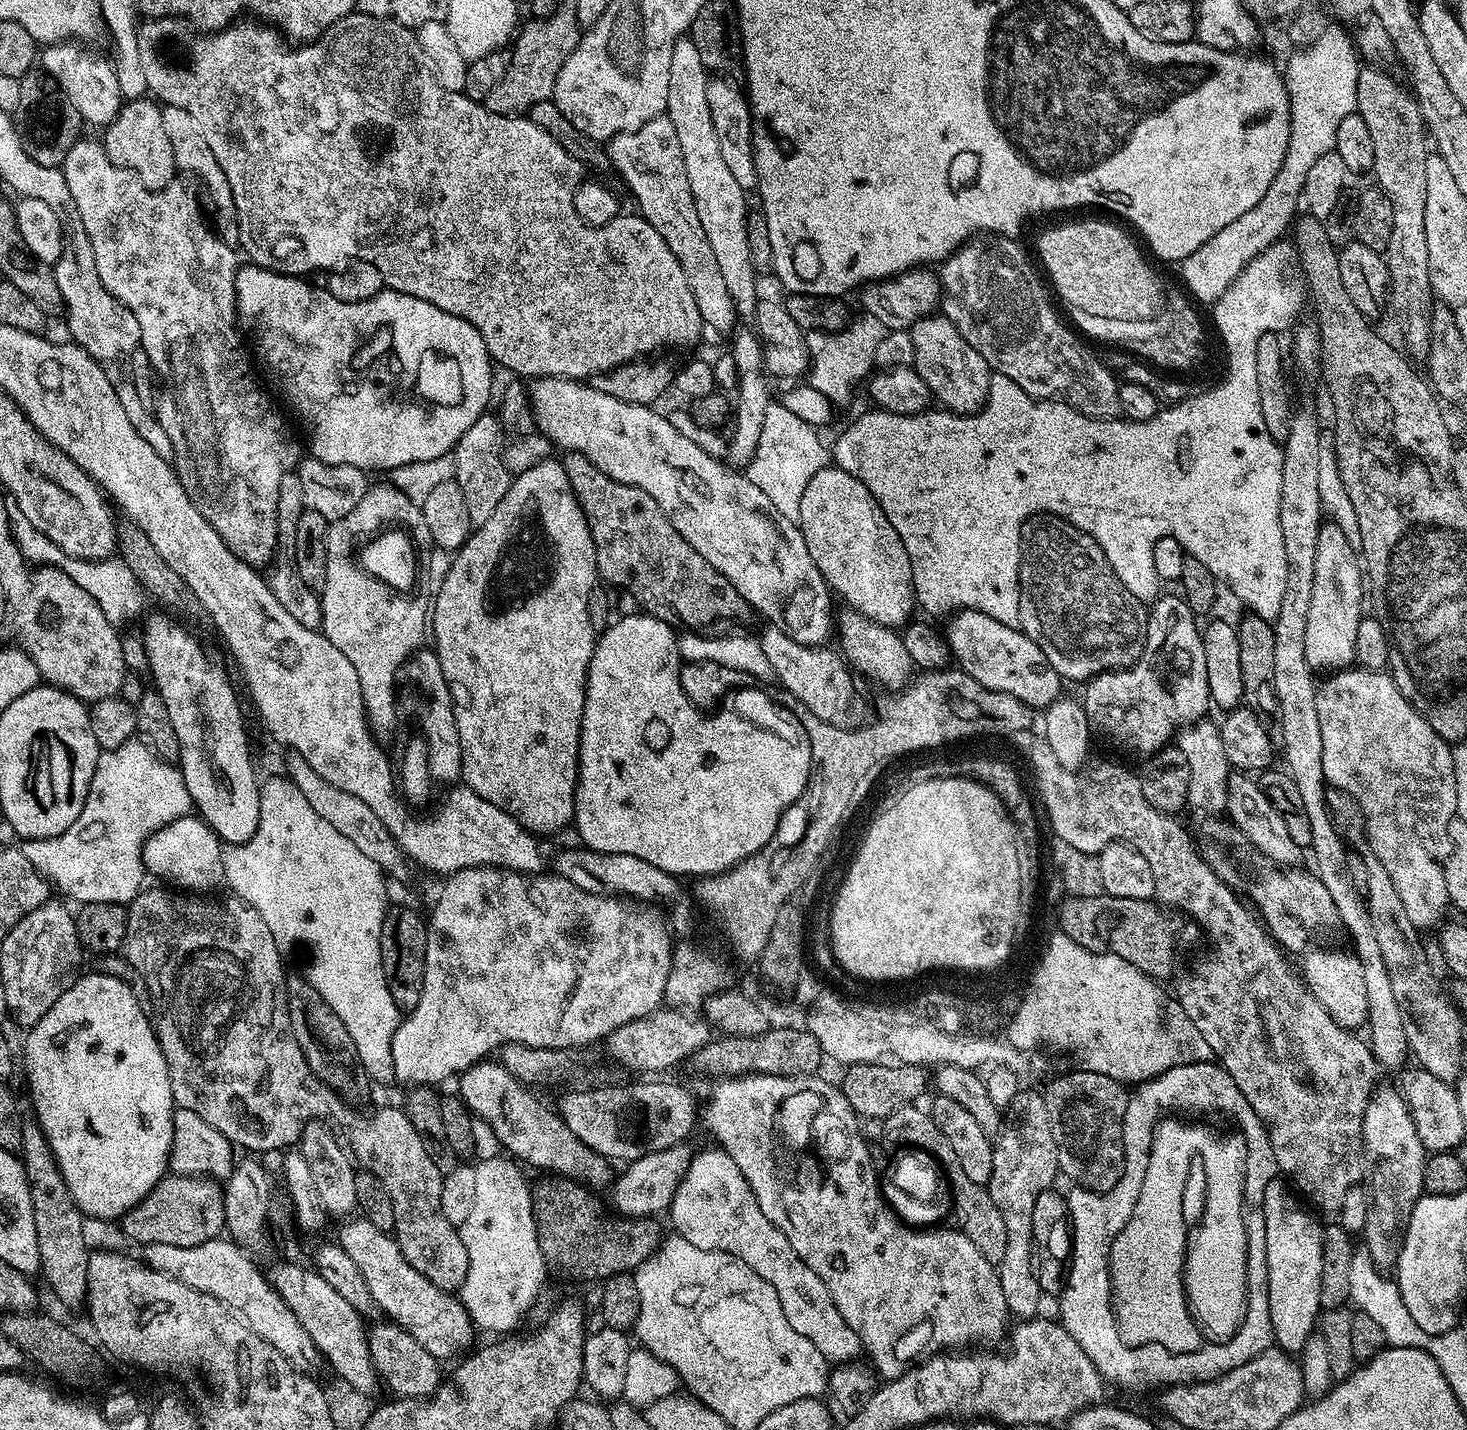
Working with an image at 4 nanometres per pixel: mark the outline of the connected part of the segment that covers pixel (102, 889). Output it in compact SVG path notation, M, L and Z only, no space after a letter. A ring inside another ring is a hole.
M136 738L109 752L101 751L88 797L82 806L82 814L78 814L74 826L70 826L70 830L54 838L23 841L22 851L26 854L28 861L48 879L49 885L55 891L57 888L62 895L73 896L80 904L93 904L94 902L110 902L125 906L131 904L132 900L140 895L142 885L145 883L143 882L144 876L146 877L144 841L157 828L164 827L166 823L164 808L172 804L172 788L164 784L164 776L173 775L175 777L177 772L178 768L175 763L161 758L147 744ZM128 776L140 776L141 782L150 791L156 792L149 798L148 808L143 808L140 804L128 805Z

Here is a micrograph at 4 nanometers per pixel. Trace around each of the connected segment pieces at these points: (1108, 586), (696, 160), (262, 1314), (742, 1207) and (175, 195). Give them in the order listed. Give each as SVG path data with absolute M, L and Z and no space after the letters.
M1037 514L1029 516L1025 520L1020 531L1020 597L1018 598L1020 622L1018 627L1040 647L1042 654L1046 654L1048 665L1061 678L1065 681L1087 682L1100 672L1115 672L1118 668L1131 666L1144 653L1144 636L1148 633L1148 613L1149 609L1146 607L1145 601L1134 598L1134 594L1130 594L1130 590L1126 590L1126 586L1122 586L1120 576L1110 566L1102 546L1098 546L1098 542L1094 542L1094 538L1090 538L1090 534L1078 530L1078 526L1074 526L1071 520L1055 514Z
M690 38L677 40L670 54L670 94L668 95L668 111L666 115L674 122L674 131L678 133L678 143L682 145L682 162L686 162L686 178L690 178L690 194L694 194L694 207L698 209L698 219L702 222L702 230L706 230L706 239L714 249L714 258L722 269L722 279L726 282L726 290L730 290L730 298L734 298L739 319L752 322L756 319L756 304L762 299L756 293L758 273L750 258L750 242L746 234L746 222L750 205L746 190L738 186L726 162L722 159L722 150L718 150L718 134L714 134L714 121L710 119L710 105L706 103L706 86L710 73L705 68L694 42Z
M217 1238L202 1242L202 1246L145 1244L142 1252L143 1263L149 1268L166 1272L178 1282L194 1290L202 1290L202 1294L210 1294L223 1302L232 1315L239 1318L251 1332L258 1333L263 1340L270 1342L270 1346L274 1346L274 1350L283 1354L295 1368L312 1370L308 1368L315 1366L318 1351L310 1334L306 1334L302 1322L294 1318L280 1293L272 1287L269 1277L260 1273L259 1266L248 1257L251 1255L235 1240Z
M719 1146L711 1147L705 1152L697 1151L693 1155L686 1174L674 1190L670 1213L672 1212L672 1224L676 1227L673 1228L675 1235L686 1238L686 1242L698 1246L698 1250L734 1254L734 1258L746 1262L746 1266L750 1266L750 1270L754 1270L758 1278L766 1278L766 1282L774 1286L774 1294L778 1294L778 1302L782 1302L782 1314L786 1314L786 1322L790 1322L790 1326L794 1326L794 1330L798 1330L802 1338L810 1338L810 1342L818 1346L825 1360L829 1362L855 1361L859 1357L856 1355L861 1355L862 1352L860 1339L858 1334L854 1334L854 1330L850 1330L850 1326L846 1326L846 1318L838 1314L838 1306L834 1306L830 1298L830 1290L826 1290L822 1278L818 1278L818 1274L810 1270L810 1266L806 1266L802 1258L798 1258L794 1246L790 1246L790 1238L786 1238L786 1234L782 1234L782 1230L778 1230L778 1226L774 1226L774 1222L770 1222L770 1218L762 1214L746 1178L738 1170L738 1166L734 1166L734 1160L730 1158L730 1154L726 1154Z
M81 138L76 140L74 146L70 148L70 154L66 154L62 169L73 196L75 215L80 215L81 225L79 227L87 236L88 241L92 243L100 281L115 300L125 304L138 318L140 348L148 355L149 362L147 361L147 363L158 380L158 375L160 375L161 381L159 380L159 383L162 385L162 395L158 409L161 428L159 431L168 436L174 446L174 467L186 494L192 499L194 506L202 514L202 518L206 518L206 522L210 522L210 526L214 526L214 530L218 530L222 542L226 542L226 546L230 546L234 555L253 566L268 563L271 565L273 563L272 555L278 552L280 538L278 534L278 498L280 497L282 478L301 463L302 455L300 456L300 444L296 441L295 434L288 429L283 414L272 405L272 400L264 393L263 386L256 381L256 376L252 373L252 364L248 361L247 354L244 353L244 340L240 337L242 328L238 323L236 311L237 249L235 247L232 249L226 241L219 240L212 233L212 228L204 221L204 212L200 209L200 204L190 189L183 188L180 182L173 182L168 187L160 189L159 192L150 190L133 172L122 166L114 166L114 162L110 162L104 145L99 139Z

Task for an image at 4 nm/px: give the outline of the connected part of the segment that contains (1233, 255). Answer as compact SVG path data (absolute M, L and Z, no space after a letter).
M1329 26L1324 33L1316 40L1309 40L1303 46L1295 49L1296 53L1288 60L1288 69L1283 69L1282 75L1284 83L1288 86L1288 97L1290 98L1290 142L1286 146L1286 158L1284 165L1278 170L1274 182L1270 184L1270 190L1262 194L1262 202L1254 206L1242 218L1234 218L1230 226L1218 230L1210 242L1202 242L1194 254L1190 254L1179 265L1180 272L1184 275L1184 284L1201 300L1205 306L1211 306L1226 294L1226 290L1238 278L1238 274L1247 264L1251 262L1262 250L1266 250L1271 244L1285 235L1284 231L1289 231L1290 225L1297 219L1298 209L1302 204L1304 187L1306 186L1306 174L1314 167L1314 162L1322 158L1322 154L1333 151L1336 146L1336 135L1338 125L1342 123L1342 118L1353 115L1356 112L1356 99L1358 98L1358 74L1362 67L1361 57L1358 55L1357 46L1353 37L1347 36L1345 29L1340 26Z

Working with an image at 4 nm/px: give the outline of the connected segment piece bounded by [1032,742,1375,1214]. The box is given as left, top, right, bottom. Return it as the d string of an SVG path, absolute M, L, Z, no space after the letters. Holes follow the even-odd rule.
M1037 742L1032 748L1032 772L1036 775L1036 788L1040 791L1040 800L1044 803L1044 808L1048 811L1048 820L1052 823L1052 828L1056 831L1055 839L1057 841L1064 840L1074 847L1075 850L1084 851L1086 853L1099 854L1106 845L1111 844L1114 840L1123 840L1126 844L1132 844L1142 854L1142 858L1146 858L1146 862L1150 862L1150 874L1154 874L1154 886L1156 887L1155 899L1161 905L1167 906L1169 909L1175 910L1177 913L1183 914L1189 921L1197 920L1204 927L1204 932L1208 935L1208 940L1212 943L1212 953L1205 960L1200 960L1192 968L1189 976L1184 976L1180 980L1180 985L1176 988L1176 996L1180 999L1180 1008L1184 1011L1184 1016L1190 1023L1196 1027L1196 1032L1202 1039L1208 1043L1208 1048L1213 1052L1215 1059L1221 1068L1224 1069L1226 1075L1234 1078L1234 1086L1238 1086L1238 1090L1242 1090L1242 1098L1246 1098L1246 1102L1250 1102L1250 1106L1254 1110L1254 1114L1258 1114L1260 1121L1264 1123L1264 1129L1268 1132L1270 1138L1270 1146L1274 1150L1274 1158L1276 1159L1277 1169L1281 1173L1284 1172L1321 1208L1324 1212L1339 1213L1340 1203L1346 1190L1350 1190L1350 1186L1361 1183L1362 1180L1362 1153L1363 1146L1363 1115L1366 1114L1367 1097L1356 1096L1354 1094L1346 1094L1346 1070L1368 1070L1375 1065L1372 1051L1369 1048L1369 1041L1362 1038L1359 1040L1355 1031L1347 1028L1341 1028L1338 1022L1334 1022L1334 1018L1322 1006L1322 1002L1318 1002L1318 998L1314 998L1314 994L1308 989L1307 984L1298 975L1294 969L1288 965L1289 957L1286 955L1285 949L1281 948L1271 935L1266 931L1263 923L1250 911L1247 903L1242 904L1238 899L1237 893L1229 888L1223 880L1216 876L1215 870L1211 863L1203 855L1196 853L1196 848L1192 845L1188 838L1188 832L1179 824L1175 815L1169 814L1159 808L1155 808L1142 796L1142 787L1139 786L1139 778L1135 771L1123 768L1120 764L1115 764L1112 760L1100 760L1097 764L1089 763L1087 766L1081 767L1079 770L1062 766L1062 762L1058 762L1054 750L1050 750L1050 746L1043 742ZM1276 1020L1276 1024L1280 1029L1276 1033L1268 1032L1272 1028L1272 1023ZM1300 1056L1300 1060L1306 1067L1312 1071L1312 1080L1316 1083L1316 1089L1312 1089L1306 1081L1300 1077L1300 1072L1296 1069L1296 1064L1292 1059Z

